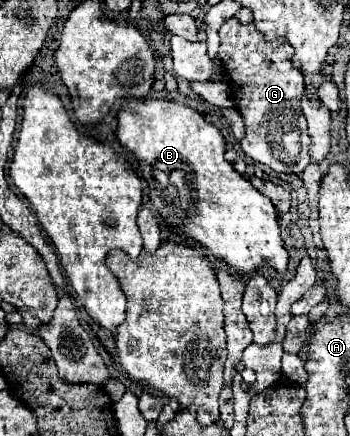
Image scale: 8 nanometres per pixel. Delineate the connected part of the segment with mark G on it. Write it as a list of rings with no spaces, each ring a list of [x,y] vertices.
[[[235,17],[219,27],[219,37],[219,59],[229,77],[231,93],[235,93],[237,109],[245,119],[247,135],[241,141],[243,153],[277,173],[303,173],[309,165],[311,139],[307,135],[307,121],[299,109],[303,75],[291,65],[293,47],[285,39],[265,41],[253,23],[243,25]]]

